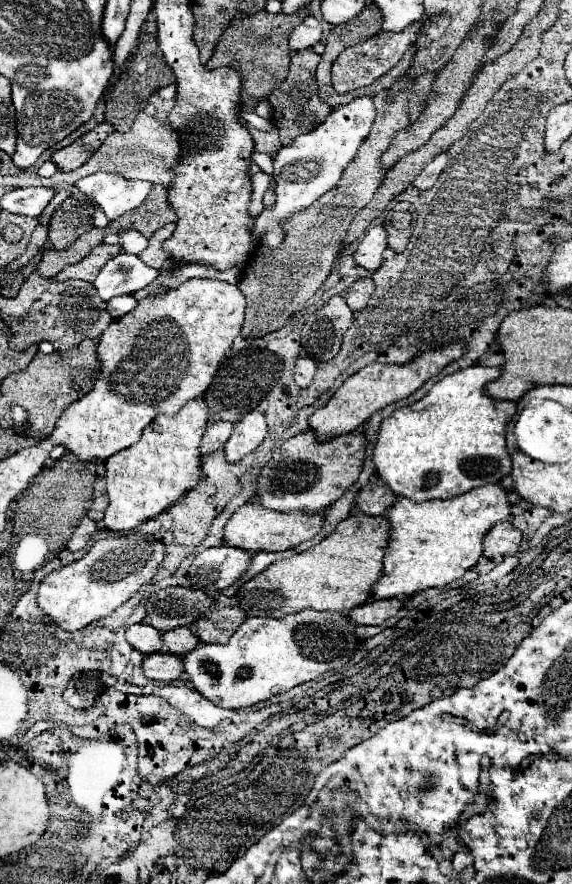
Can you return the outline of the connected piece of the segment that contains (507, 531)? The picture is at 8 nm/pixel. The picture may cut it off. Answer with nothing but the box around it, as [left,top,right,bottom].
[483,522,521,560]

